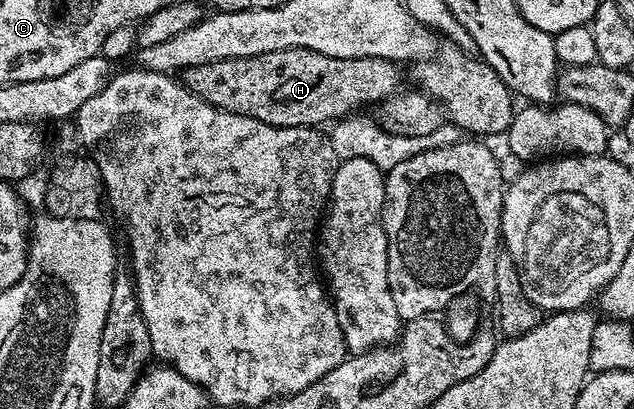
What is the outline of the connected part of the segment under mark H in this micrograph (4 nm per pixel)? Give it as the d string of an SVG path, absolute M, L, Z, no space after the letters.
M287 48L279 52L263 52L263 56L247 56L246 58L232 58L231 60L215 60L211 64L199 64L191 66L184 71L183 82L188 86L189 91L195 96L199 96L207 104L211 104L217 110L226 110L232 114L239 116L247 116L259 120L268 126L286 126L287 128L295 128L296 126L312 126L314 128L324 127L324 122L330 124L336 123L338 120L345 120L350 117L360 106L376 107L385 101L386 98L392 98L394 94L402 89L401 74L398 63L388 62L382 58L340 58L339 56L323 56L323 52L315 52L314 50L304 50L303 48Z

